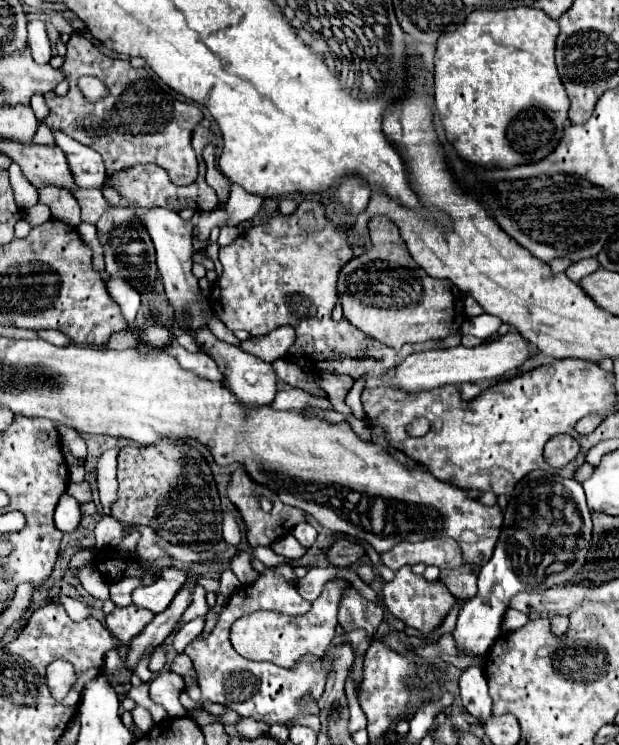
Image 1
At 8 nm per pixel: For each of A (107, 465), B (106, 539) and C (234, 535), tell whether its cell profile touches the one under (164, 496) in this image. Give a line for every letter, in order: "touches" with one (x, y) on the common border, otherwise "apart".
A: touches (117, 483)
B: touches (117, 520)
C: touches (221, 525)

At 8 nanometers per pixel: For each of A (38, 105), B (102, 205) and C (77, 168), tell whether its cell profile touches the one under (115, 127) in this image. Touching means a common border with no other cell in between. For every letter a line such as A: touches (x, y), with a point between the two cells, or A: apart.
A: touches (47, 106)
B: apart
C: touches (85, 146)

